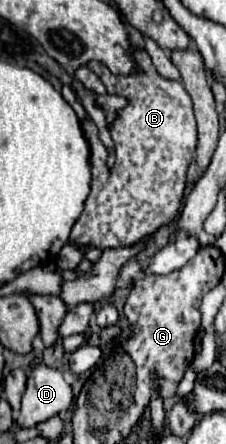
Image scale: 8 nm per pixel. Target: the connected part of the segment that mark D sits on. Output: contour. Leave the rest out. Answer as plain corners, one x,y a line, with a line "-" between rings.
36,365
28,377
22,397
18,427
36,427
38,423
66,411
72,405
72,389
58,369

